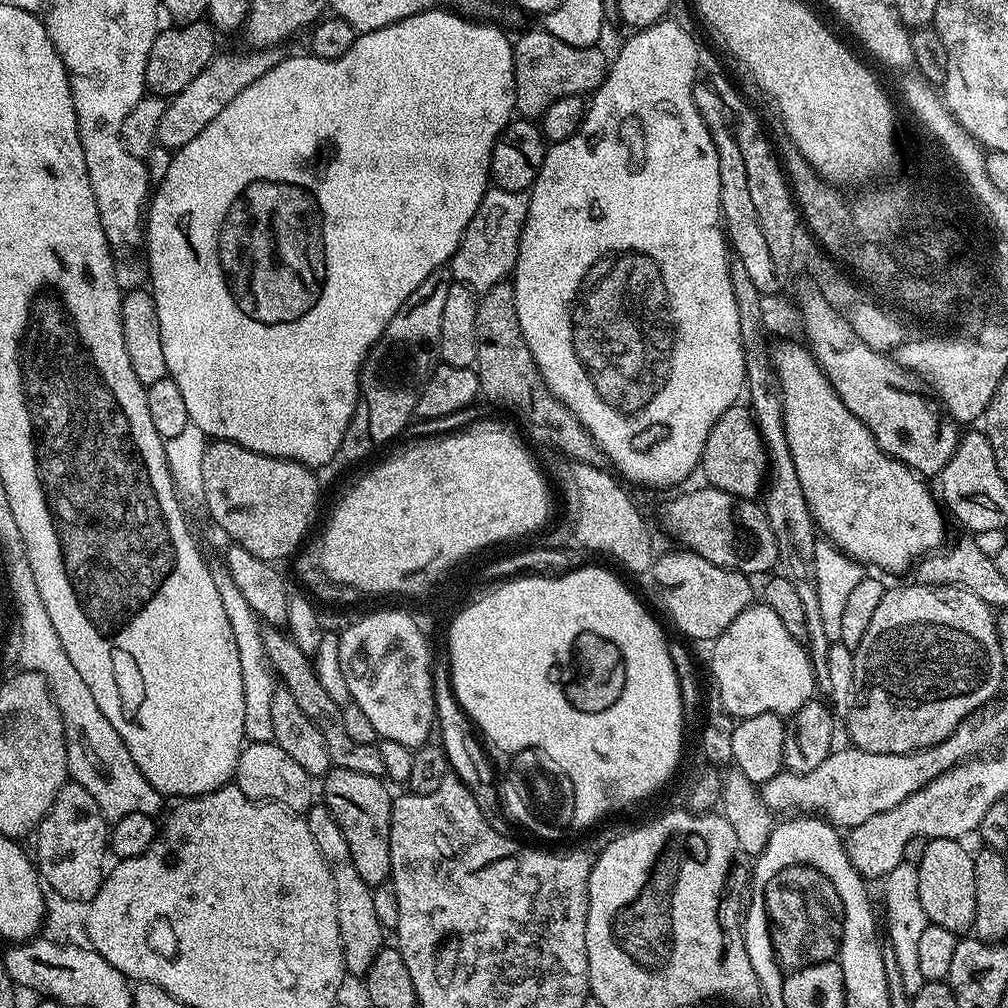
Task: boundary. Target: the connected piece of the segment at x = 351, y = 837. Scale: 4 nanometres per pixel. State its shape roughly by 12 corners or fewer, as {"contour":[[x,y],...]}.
{"contour":[[336,766],[323,803],[358,878],[392,878],[394,796],[379,775]]}

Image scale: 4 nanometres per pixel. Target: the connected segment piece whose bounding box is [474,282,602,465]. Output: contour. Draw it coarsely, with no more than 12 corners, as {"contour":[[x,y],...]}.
{"contour":[[501,282],[476,301],[483,399],[540,444],[599,465],[588,428],[548,389]]}

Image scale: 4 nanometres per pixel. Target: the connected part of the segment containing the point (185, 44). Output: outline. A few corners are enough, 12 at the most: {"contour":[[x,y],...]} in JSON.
{"contour":[[199,19],[154,38],[144,75],[165,98],[186,90],[218,54]]}

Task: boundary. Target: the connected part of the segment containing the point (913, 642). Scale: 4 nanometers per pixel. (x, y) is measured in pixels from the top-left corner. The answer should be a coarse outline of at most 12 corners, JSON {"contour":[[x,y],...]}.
{"contour":[[889,587],[854,658],[851,747],[942,742],[999,690],[996,616]]}

